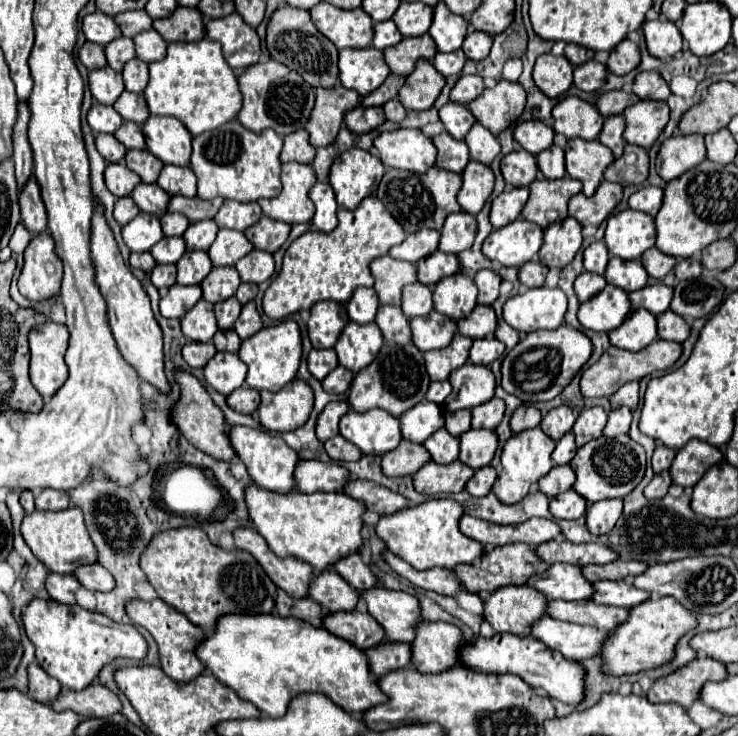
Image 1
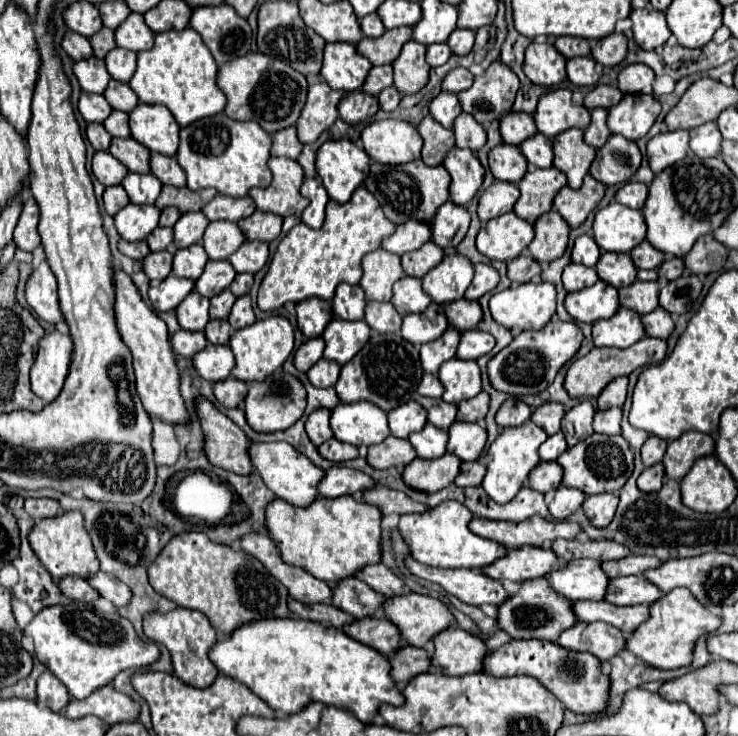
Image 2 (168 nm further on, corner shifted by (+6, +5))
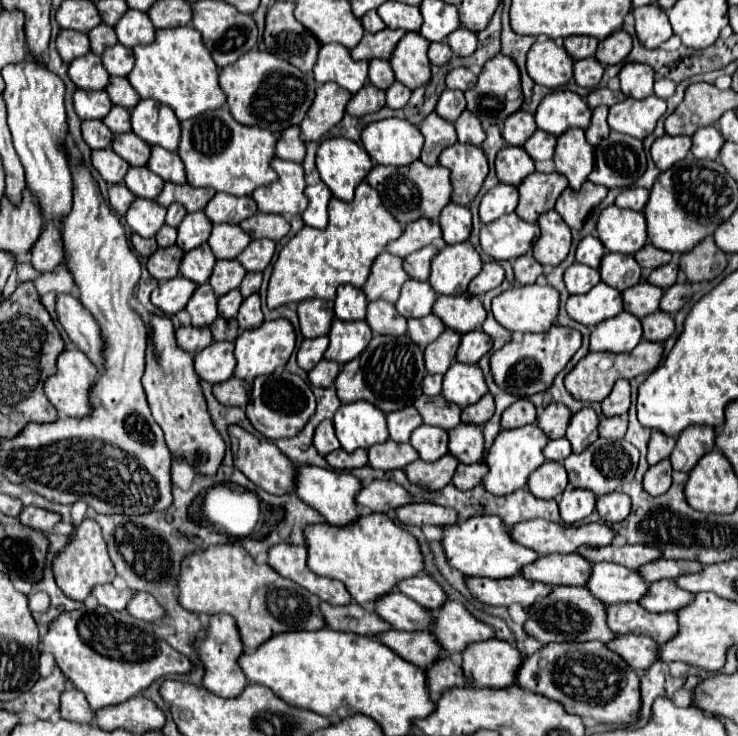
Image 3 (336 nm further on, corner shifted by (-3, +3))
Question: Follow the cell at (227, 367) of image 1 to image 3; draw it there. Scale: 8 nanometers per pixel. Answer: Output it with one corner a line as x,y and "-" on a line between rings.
213,342
209,348
195,354
195,372
209,384
229,380
233,376
233,368
233,342

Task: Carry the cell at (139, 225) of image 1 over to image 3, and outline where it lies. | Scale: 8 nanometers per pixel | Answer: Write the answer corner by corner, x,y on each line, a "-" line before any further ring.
135,198
133,204
129,206
125,218
131,230
143,238
153,238
159,228
165,224
165,214
167,210
157,204
155,200
147,198

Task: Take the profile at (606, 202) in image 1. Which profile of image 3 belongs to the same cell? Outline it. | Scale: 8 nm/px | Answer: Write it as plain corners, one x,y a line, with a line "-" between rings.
585,182
581,186
579,192
565,188
565,192
559,196
555,210
557,214
567,222
569,228
573,230
581,230
585,218
589,216
589,212
607,196
607,188

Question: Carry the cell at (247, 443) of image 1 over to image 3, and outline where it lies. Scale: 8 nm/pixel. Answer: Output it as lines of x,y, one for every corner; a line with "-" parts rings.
299,466
297,470
295,494
305,504
311,504
311,508
315,508
333,526
347,526
359,518
355,496
361,488
363,488
361,480
343,470
325,470
317,466

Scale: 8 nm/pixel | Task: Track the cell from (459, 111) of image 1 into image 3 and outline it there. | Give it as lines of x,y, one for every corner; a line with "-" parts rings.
445,88
437,100
437,106
435,106
435,112
449,120
449,122
455,122
459,118
459,112
465,110
465,104
463,104
463,92
461,90
449,90

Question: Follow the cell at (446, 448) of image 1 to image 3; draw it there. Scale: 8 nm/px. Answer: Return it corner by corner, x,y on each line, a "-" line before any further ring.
421,424
419,428
413,430
409,444
419,452
421,460
435,462
447,454
447,440
449,440
447,430

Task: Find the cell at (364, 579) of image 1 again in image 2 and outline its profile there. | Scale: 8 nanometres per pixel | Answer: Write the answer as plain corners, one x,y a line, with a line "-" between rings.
384,564
364,566
364,568
360,568
356,572
356,578
366,582
374,592
378,592
378,594
382,594
386,598
406,592
404,582
392,570
388,570

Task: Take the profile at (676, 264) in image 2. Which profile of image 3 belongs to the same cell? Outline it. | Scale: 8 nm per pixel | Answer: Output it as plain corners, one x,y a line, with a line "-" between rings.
669,262
669,264
663,264
661,268
655,268
649,276
647,276
647,282
649,284
655,284
659,288
669,288
671,284
677,282
677,274
679,274
679,268
675,262

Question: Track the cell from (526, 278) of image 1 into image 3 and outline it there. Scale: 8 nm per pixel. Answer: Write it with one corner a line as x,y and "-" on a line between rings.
531,254
519,256
519,258
513,262
513,270
515,270
515,280
517,280
519,284
533,284
533,282
537,280
537,276
543,274
541,264
539,264

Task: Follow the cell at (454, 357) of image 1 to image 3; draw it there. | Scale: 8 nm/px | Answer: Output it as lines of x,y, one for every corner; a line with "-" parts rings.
453,330
443,332
437,340
427,344
425,348
425,368
429,374
445,374
447,368
455,360
455,352
459,348
461,336

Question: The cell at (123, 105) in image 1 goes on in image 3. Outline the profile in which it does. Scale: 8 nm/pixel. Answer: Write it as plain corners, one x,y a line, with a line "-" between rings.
113,76
105,88
105,92
109,94
111,102
117,106
123,106
127,110
135,108
135,104
139,102
139,96
135,96
135,90
131,88
131,84
127,84
125,78
121,76

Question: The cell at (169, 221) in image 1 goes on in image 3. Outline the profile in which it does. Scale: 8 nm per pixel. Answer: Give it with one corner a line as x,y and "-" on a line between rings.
171,204
171,206
167,208
165,224
169,224
169,226
179,226
181,220
185,218
185,214
187,214
187,210
185,210
181,204

